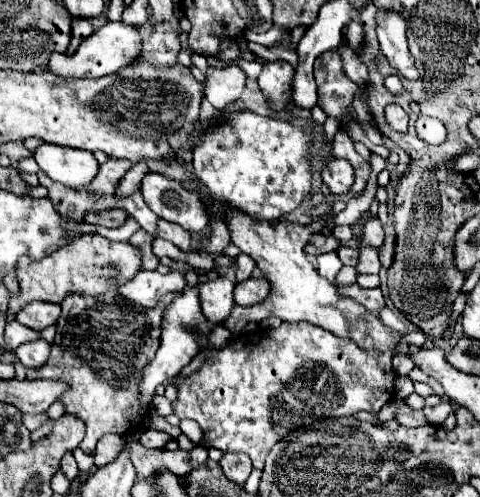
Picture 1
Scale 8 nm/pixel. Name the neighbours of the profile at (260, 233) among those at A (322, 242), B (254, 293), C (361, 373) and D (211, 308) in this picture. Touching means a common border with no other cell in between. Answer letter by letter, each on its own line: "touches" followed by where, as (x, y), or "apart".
A: touches (308, 240)
B: touches (261, 301)
C: touches (338, 335)
D: touches (229, 313)

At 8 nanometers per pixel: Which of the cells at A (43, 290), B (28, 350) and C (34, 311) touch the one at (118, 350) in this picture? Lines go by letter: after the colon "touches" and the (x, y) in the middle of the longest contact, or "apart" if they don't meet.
A: touches (90, 294)
B: touches (45, 363)
C: touches (60, 313)

